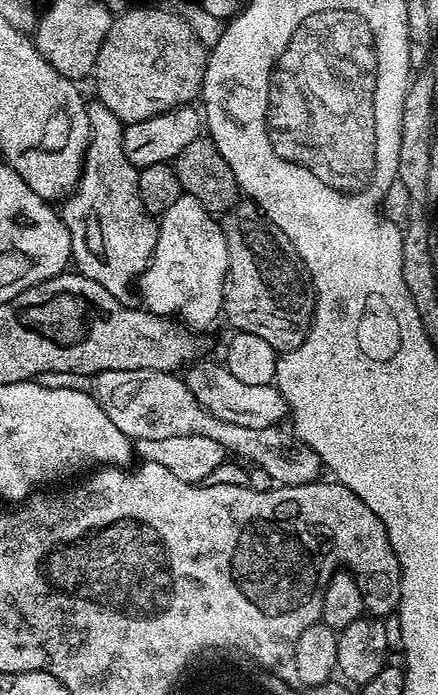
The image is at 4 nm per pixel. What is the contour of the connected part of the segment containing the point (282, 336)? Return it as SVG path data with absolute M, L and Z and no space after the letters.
M237 202L223 213L222 227L228 251L228 276L224 279L223 319L233 324L236 332L256 334L277 350L296 348L303 342L312 324L317 294L308 276L308 267L294 250L290 238L264 217L257 204Z

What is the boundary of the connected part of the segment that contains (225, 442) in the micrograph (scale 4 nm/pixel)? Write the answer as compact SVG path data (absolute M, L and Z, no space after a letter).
M106 370L92 382L92 393L110 422L128 439L169 439L185 434L201 434L232 453L256 464L268 474L275 485L313 484L322 472L320 459L304 444L287 440L279 429L256 429L220 420L204 410L187 388L186 382L175 373L152 370Z

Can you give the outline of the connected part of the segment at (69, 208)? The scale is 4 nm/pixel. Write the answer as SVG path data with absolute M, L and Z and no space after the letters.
M92 102L88 104L88 125L90 134L88 148L84 151L84 171L62 207L64 225L70 230L71 263L81 276L90 278L90 282L98 282L98 286L110 290L110 294L119 300L127 301L128 287L131 284L133 287L139 281L154 254L154 246L158 242L158 224L153 213L148 212L142 202L142 194L138 190L139 171L124 153L124 121L116 117L114 110L106 110L104 104Z

